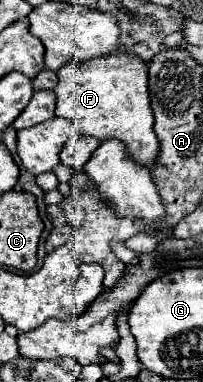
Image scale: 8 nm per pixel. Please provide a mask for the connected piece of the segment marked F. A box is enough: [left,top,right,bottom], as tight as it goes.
[53,53,159,169]

